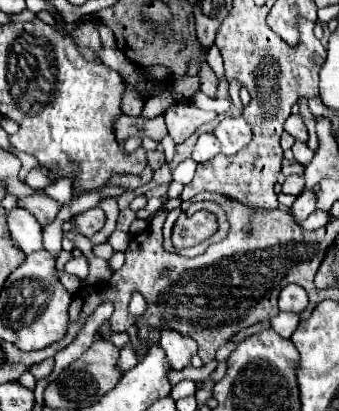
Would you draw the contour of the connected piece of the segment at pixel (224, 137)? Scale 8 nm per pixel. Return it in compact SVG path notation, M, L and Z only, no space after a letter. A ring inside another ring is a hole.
M226 117L214 129L224 155L234 155L252 141L252 129L244 117Z

